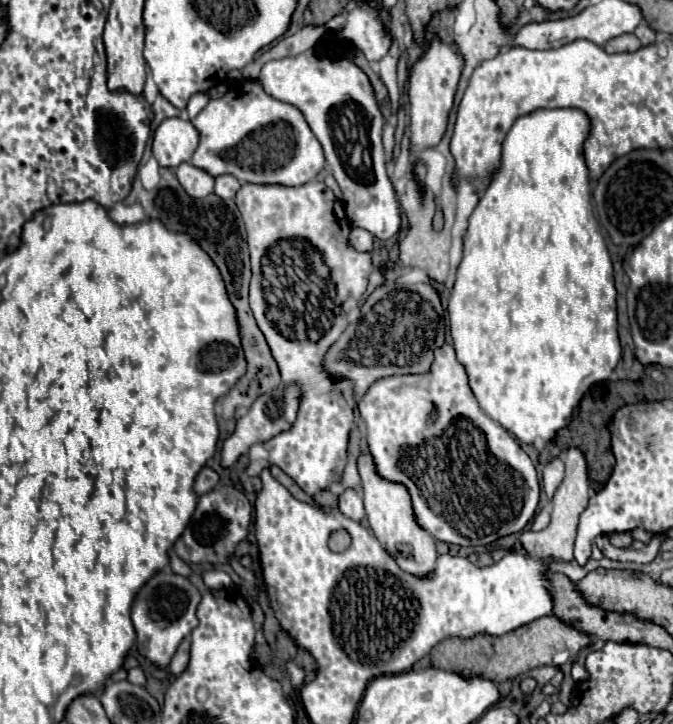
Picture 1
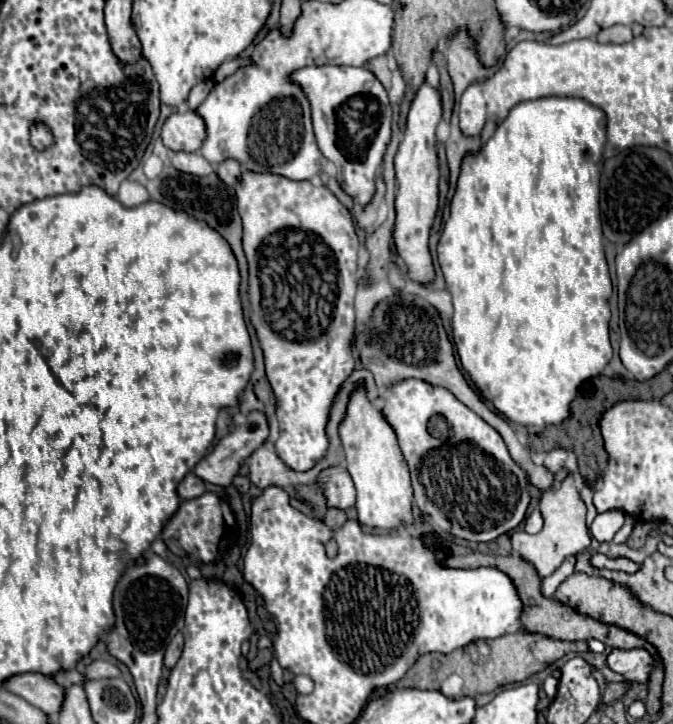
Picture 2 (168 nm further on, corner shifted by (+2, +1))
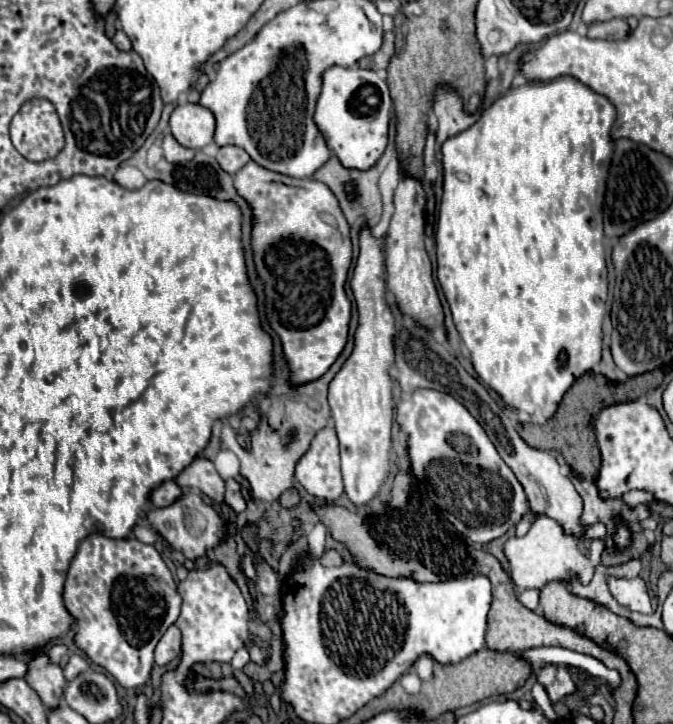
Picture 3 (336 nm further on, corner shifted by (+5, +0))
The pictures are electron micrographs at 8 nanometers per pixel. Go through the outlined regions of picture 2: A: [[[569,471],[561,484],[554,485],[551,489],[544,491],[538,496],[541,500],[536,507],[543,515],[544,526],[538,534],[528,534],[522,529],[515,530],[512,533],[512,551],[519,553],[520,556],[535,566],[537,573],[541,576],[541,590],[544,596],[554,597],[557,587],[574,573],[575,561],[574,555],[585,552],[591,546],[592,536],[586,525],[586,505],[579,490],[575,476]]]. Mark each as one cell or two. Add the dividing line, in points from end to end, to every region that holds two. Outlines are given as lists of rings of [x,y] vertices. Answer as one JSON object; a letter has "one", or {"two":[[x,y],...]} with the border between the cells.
{"A":{"two":[[573,556],[569,555],[542,579]]}}

